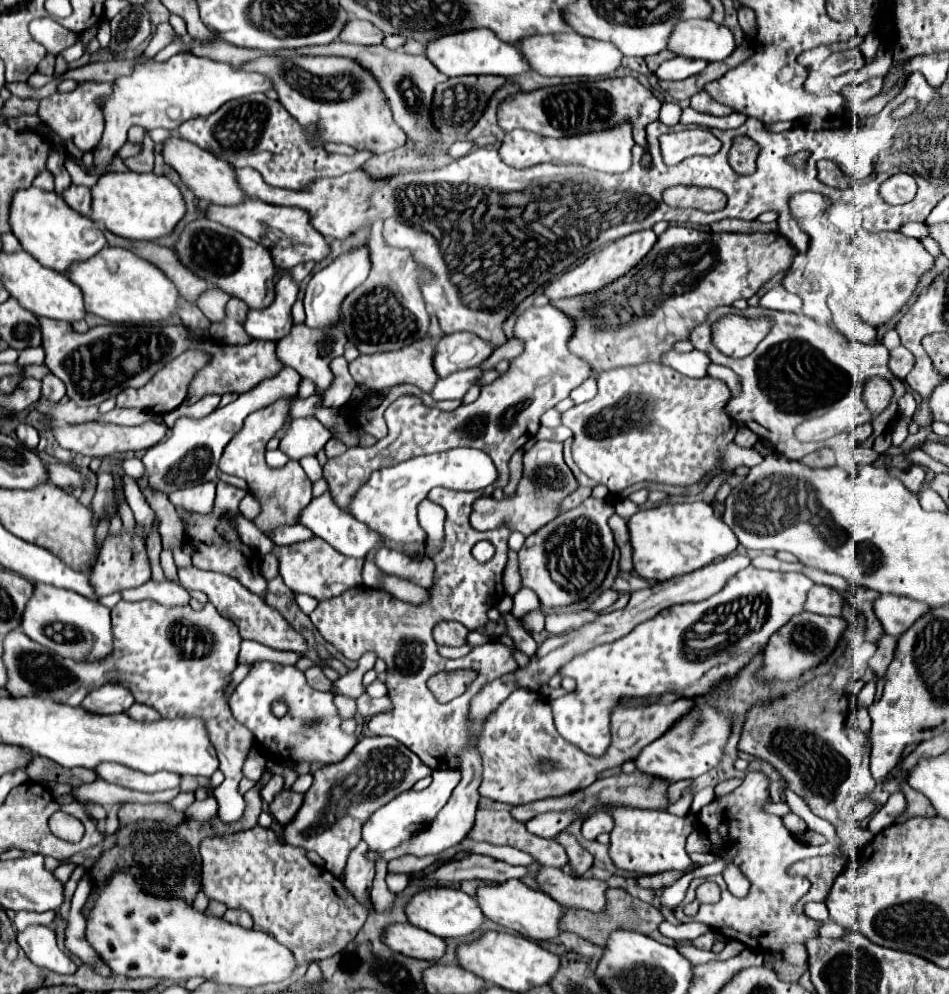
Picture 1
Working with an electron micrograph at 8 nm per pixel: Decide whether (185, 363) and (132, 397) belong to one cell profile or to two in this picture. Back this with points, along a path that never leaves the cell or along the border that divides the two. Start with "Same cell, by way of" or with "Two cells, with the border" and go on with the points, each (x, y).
Same cell, by way of (134, 402)

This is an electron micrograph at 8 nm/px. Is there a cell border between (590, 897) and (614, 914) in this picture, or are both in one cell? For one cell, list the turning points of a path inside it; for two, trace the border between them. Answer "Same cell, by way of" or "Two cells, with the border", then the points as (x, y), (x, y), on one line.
Two cells, with the border (567, 909), (589, 910), (590, 912), (595, 913), (604, 912), (604, 910), (606, 910), (607, 908), (606, 894), (608, 893), (609, 889)

